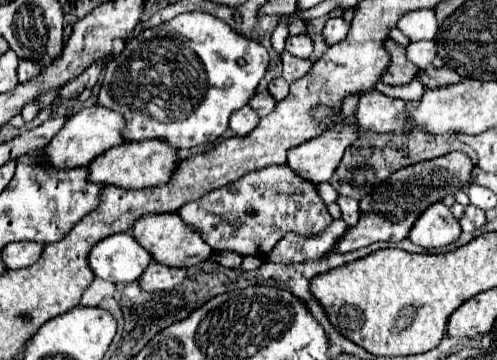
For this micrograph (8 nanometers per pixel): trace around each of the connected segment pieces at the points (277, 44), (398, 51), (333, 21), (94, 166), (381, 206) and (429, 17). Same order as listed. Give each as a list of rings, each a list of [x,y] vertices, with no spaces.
[[[280,26],[280,28],[274,30],[270,42],[272,42],[272,48],[276,50],[276,54],[282,54],[282,52],[284,52],[284,40],[286,40],[286,34],[288,34],[286,26]]]
[[[386,40],[384,48],[390,54],[390,66],[382,72],[380,80],[390,86],[400,86],[410,82],[414,78],[414,72],[418,72],[418,68],[414,68],[414,64],[408,64],[404,56],[404,48],[398,46],[394,40]]]
[[[328,18],[328,22],[324,24],[324,30],[322,30],[324,42],[326,42],[328,46],[338,44],[340,40],[346,38],[348,28],[350,28],[350,24],[348,24],[344,18]]]
[[[144,140],[144,142],[124,142],[106,150],[102,156],[96,156],[88,166],[88,180],[96,184],[114,184],[120,188],[148,188],[148,186],[162,186],[170,172],[174,172],[178,162],[176,150],[166,148],[158,140]]]
[[[450,152],[446,156],[440,156],[428,162],[418,162],[394,172],[392,176],[388,176],[388,180],[384,180],[380,186],[376,186],[368,196],[360,200],[360,220],[356,226],[348,228],[346,234],[336,242],[334,252],[344,254],[374,242],[382,242],[382,240],[398,242],[406,238],[414,220],[430,204],[470,186],[470,178],[474,176],[472,170],[474,166],[466,154]]]
[[[412,10],[412,12],[406,12],[406,16],[402,16],[396,22],[396,28],[410,42],[418,42],[418,40],[432,40],[436,36],[438,22],[434,16],[434,10]]]

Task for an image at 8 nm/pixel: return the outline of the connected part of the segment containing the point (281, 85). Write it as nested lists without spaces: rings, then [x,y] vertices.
[[[274,78],[274,80],[268,84],[268,92],[270,92],[270,96],[272,96],[276,102],[284,100],[284,98],[288,96],[288,82],[286,82],[284,78]]]

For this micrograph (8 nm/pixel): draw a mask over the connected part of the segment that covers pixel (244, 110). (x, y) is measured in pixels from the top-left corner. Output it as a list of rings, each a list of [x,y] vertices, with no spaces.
[[[242,106],[240,110],[232,112],[230,130],[234,134],[242,134],[244,136],[244,134],[248,134],[248,132],[252,132],[256,128],[258,120],[260,120],[260,116],[254,114],[254,110],[250,110],[250,106]]]

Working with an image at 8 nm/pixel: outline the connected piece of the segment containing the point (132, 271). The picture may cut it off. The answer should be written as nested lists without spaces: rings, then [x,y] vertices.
[[[128,232],[100,240],[88,254],[94,276],[112,284],[136,282],[150,262],[150,254]]]

